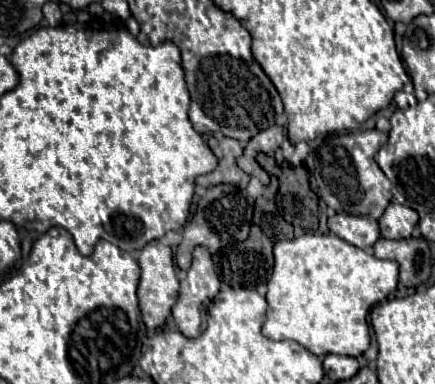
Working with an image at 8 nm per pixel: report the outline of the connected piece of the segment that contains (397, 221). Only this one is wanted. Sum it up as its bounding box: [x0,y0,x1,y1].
[379,203,419,239]

